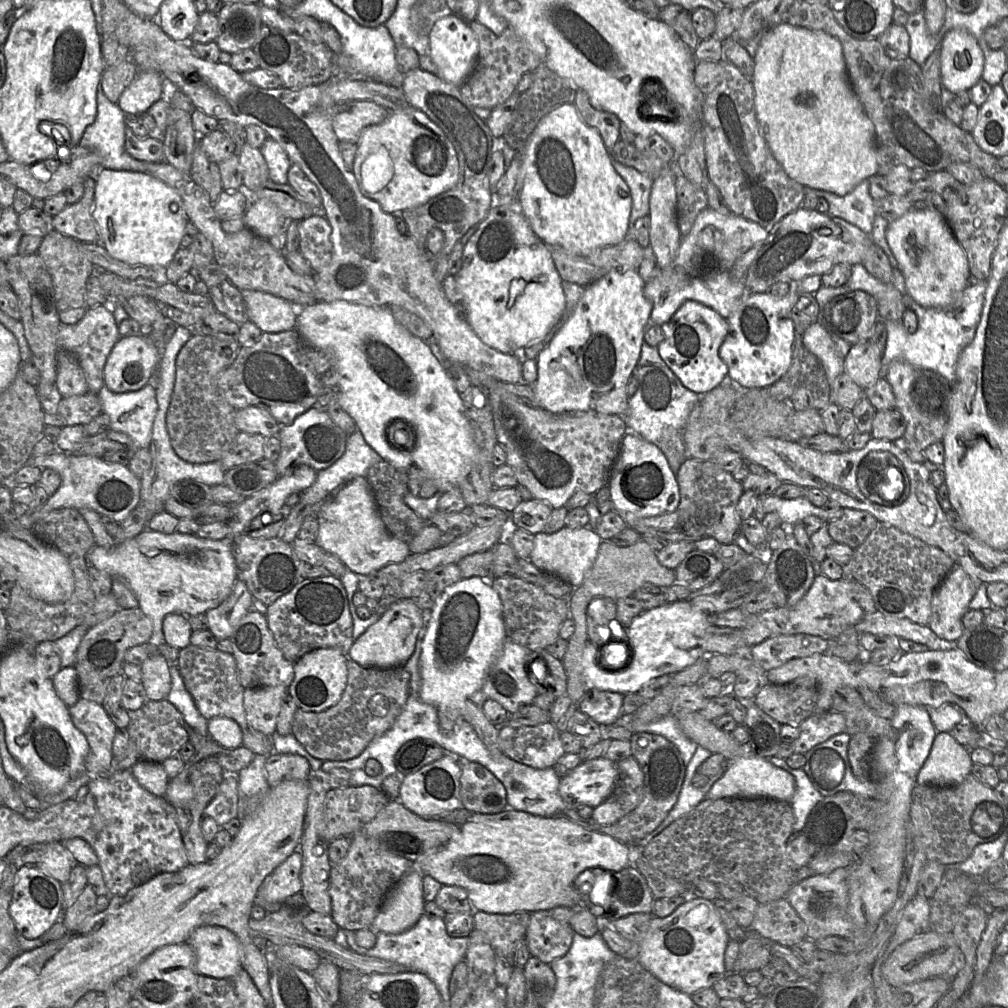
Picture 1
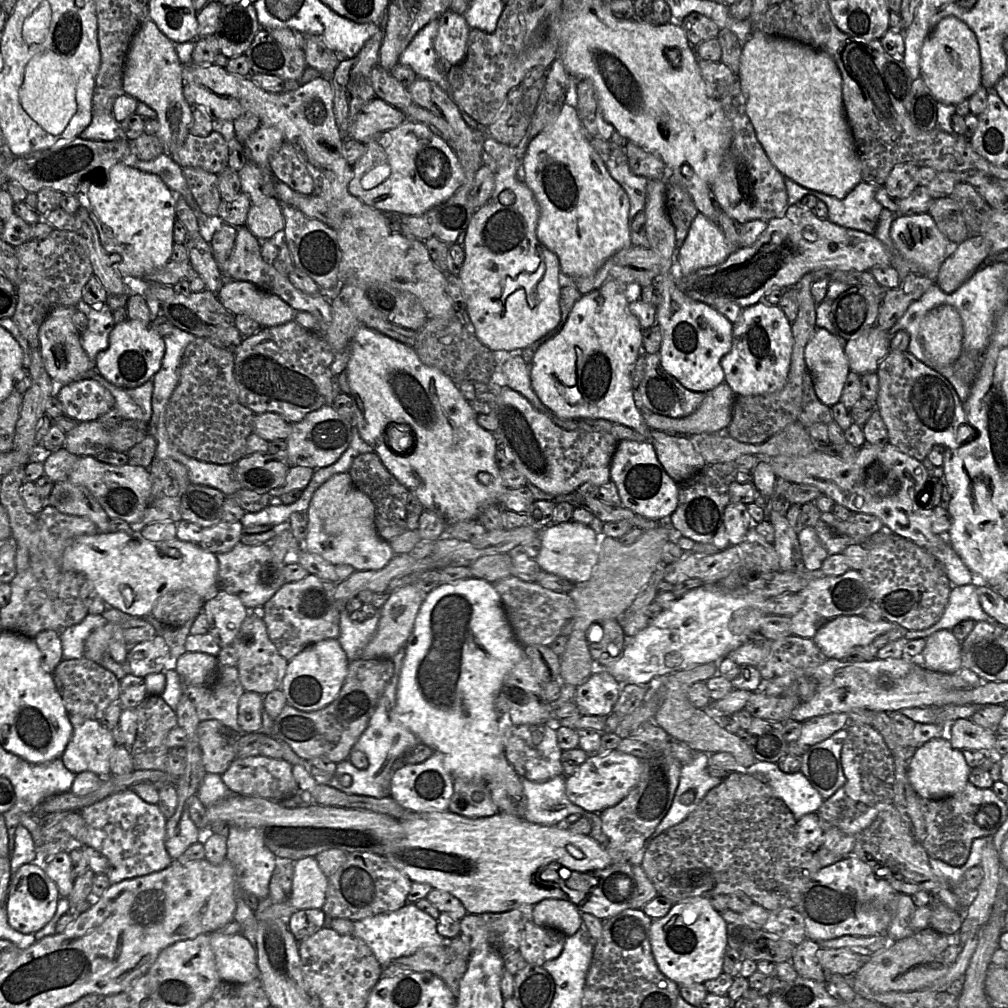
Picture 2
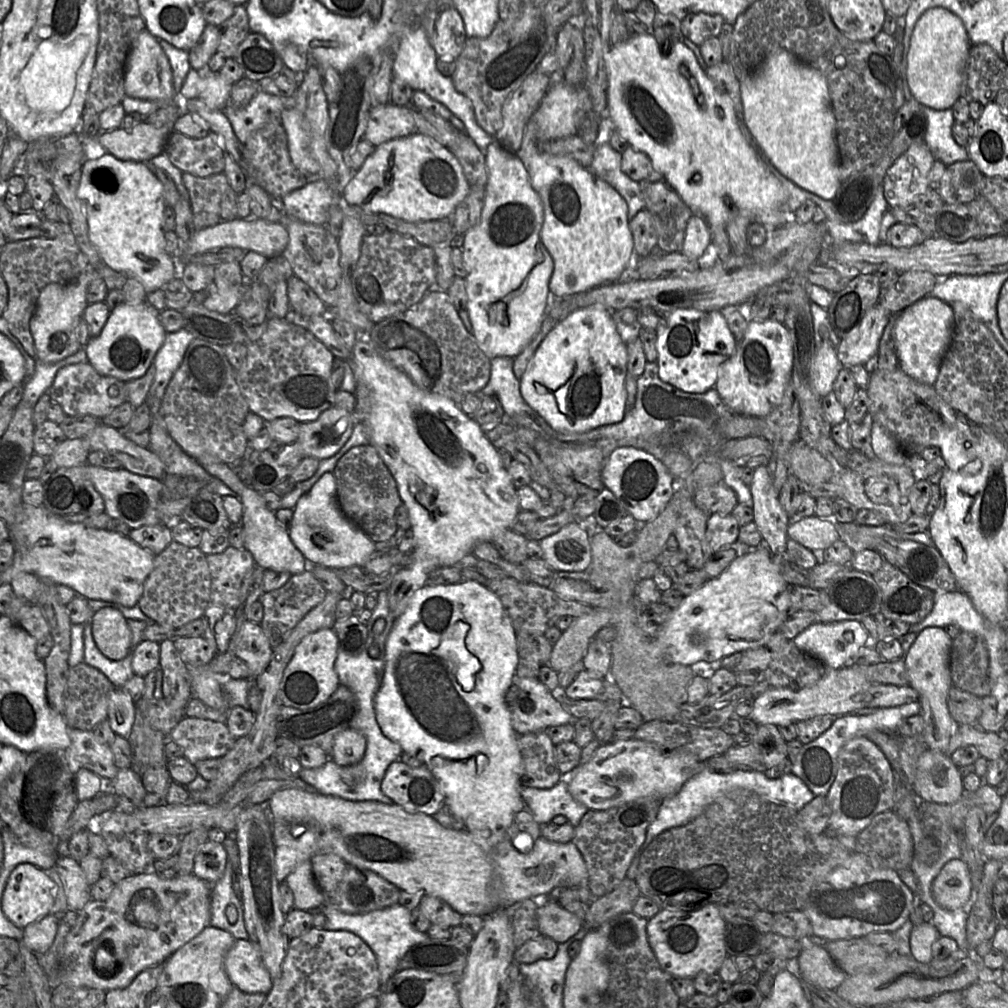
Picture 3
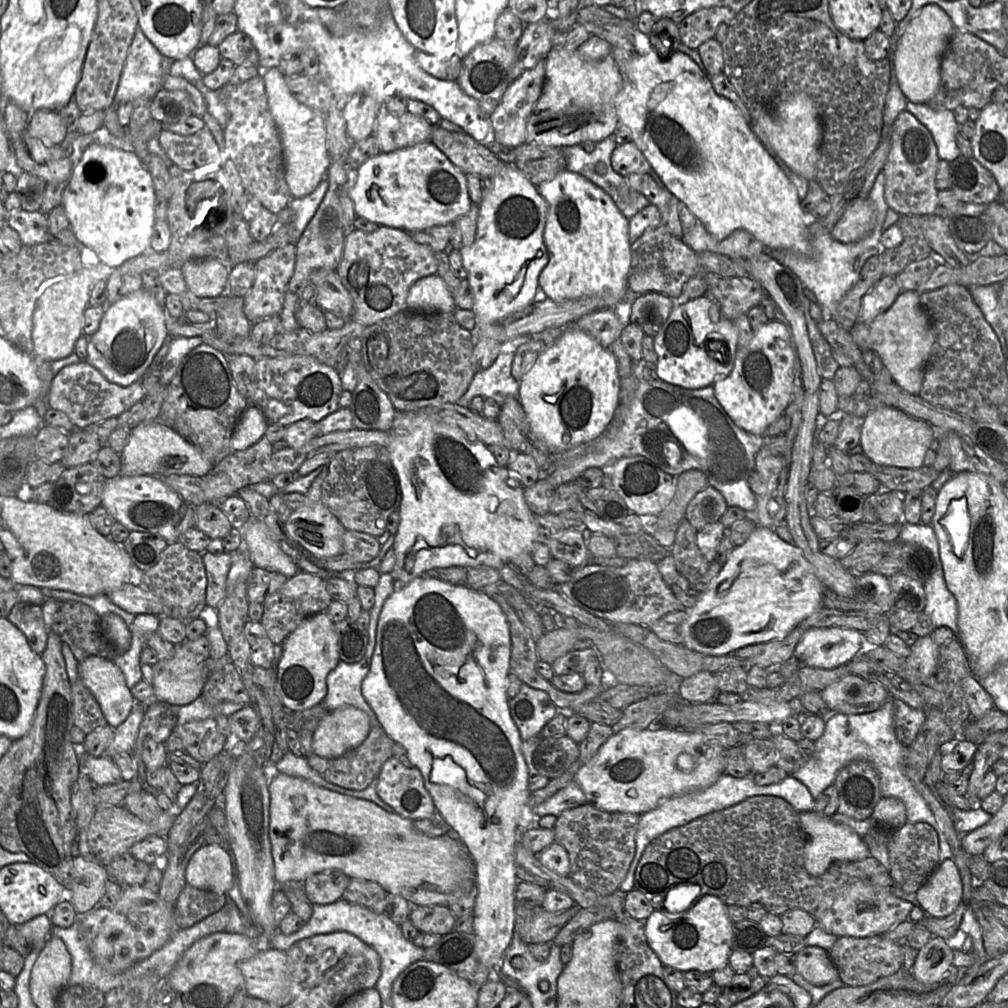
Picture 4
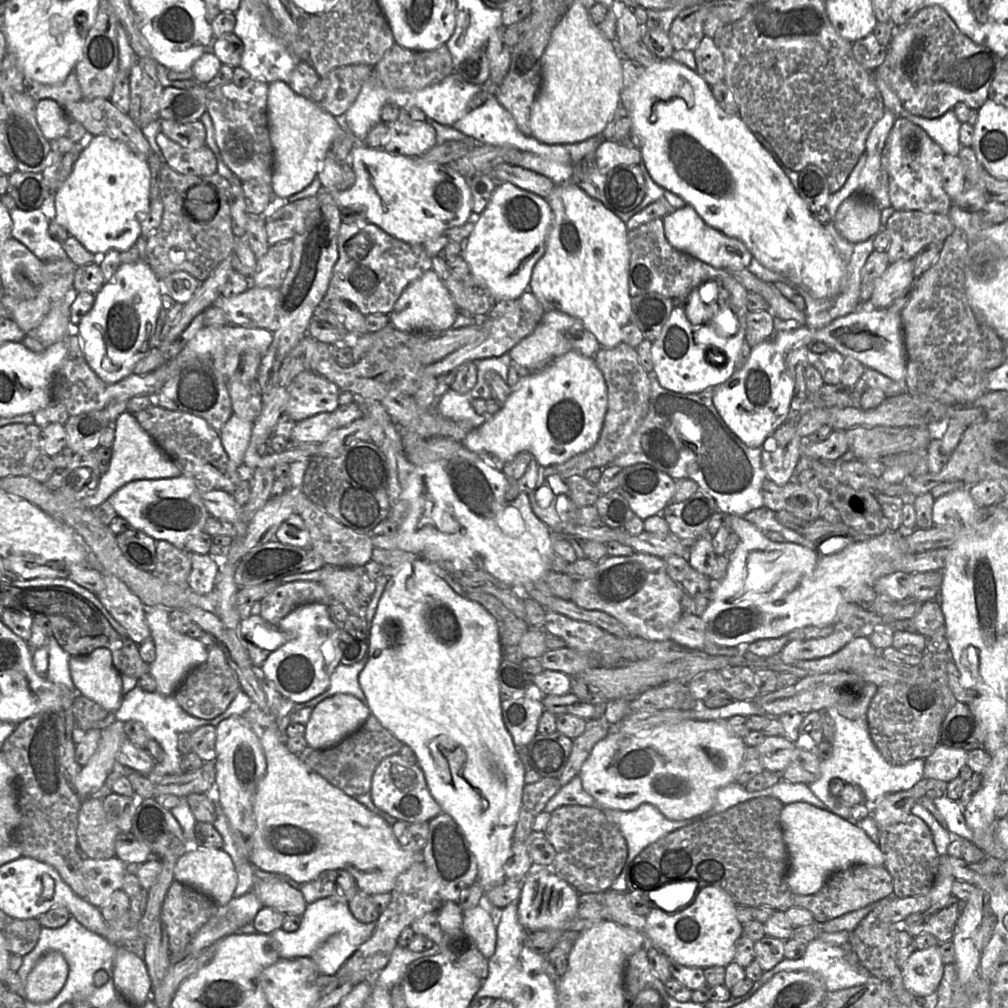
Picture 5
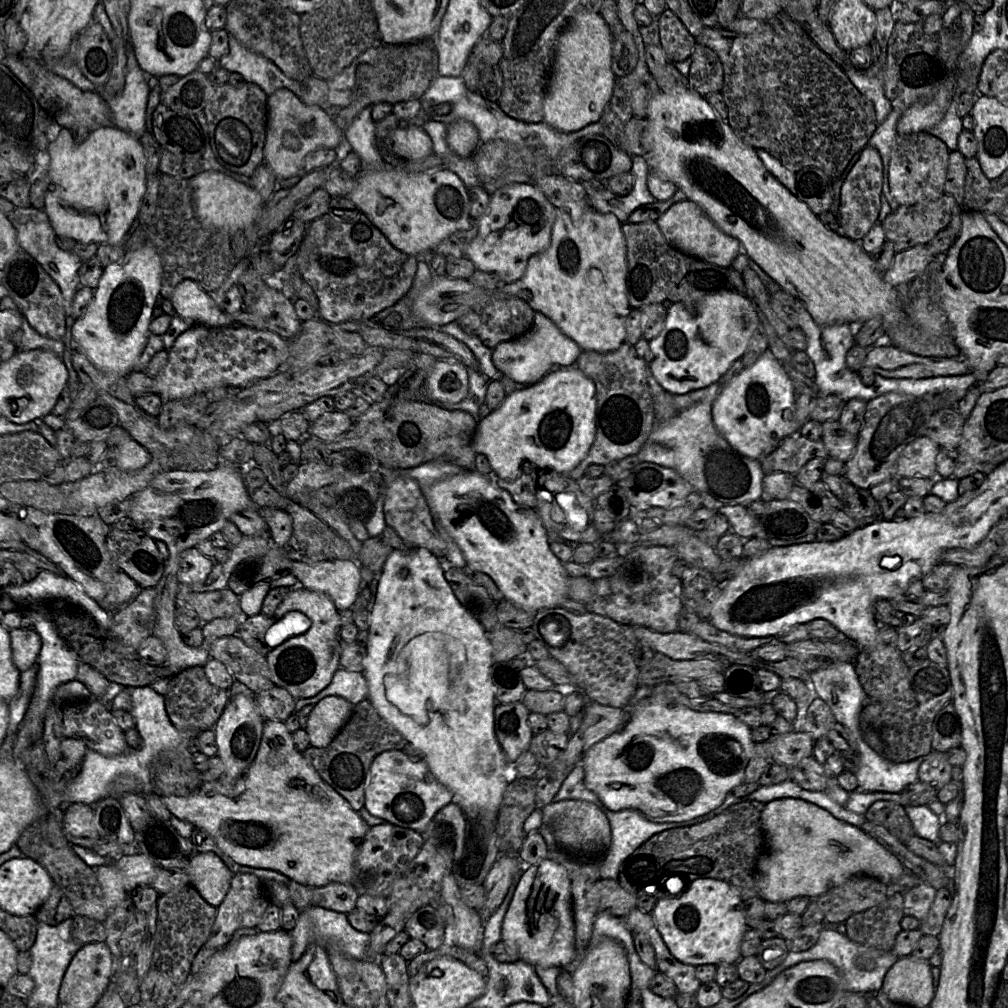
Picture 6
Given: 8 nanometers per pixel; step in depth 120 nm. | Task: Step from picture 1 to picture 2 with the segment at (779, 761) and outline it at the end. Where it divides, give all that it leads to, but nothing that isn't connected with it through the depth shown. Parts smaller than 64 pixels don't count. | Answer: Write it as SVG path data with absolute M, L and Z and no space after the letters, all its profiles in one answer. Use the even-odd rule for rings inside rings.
M756 761L737 773L762 778L792 811L797 821L808 813L818 813L824 799L802 772L784 773L778 763Z

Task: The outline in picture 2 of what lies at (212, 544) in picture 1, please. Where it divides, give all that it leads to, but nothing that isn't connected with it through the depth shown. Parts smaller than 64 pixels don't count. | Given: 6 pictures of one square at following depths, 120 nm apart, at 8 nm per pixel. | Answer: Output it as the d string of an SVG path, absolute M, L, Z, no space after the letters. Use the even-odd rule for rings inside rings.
M96 532L94 534L79 536L75 538L65 549L61 558L61 568L62 571L64 572L76 572L83 574L89 581L93 583L96 592L108 607L119 609L122 612L127 613L136 618L145 618L147 616L150 616L152 609L157 600L164 594L171 591L191 589L194 592L196 592L199 596L201 596L205 600L205 602L214 598L219 591L218 560L216 554L205 551L198 544L181 541L177 538L168 541L157 541L157 542L149 541L144 537L142 537L137 532L134 532L132 535L128 535L123 532L107 532L107 533Z

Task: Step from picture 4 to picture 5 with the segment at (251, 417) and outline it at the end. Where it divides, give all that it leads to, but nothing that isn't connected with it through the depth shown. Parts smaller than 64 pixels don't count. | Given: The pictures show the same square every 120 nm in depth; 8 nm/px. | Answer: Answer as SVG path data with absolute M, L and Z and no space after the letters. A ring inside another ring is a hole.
M233 414L219 431L222 445L229 459L241 467L251 437L253 423Z

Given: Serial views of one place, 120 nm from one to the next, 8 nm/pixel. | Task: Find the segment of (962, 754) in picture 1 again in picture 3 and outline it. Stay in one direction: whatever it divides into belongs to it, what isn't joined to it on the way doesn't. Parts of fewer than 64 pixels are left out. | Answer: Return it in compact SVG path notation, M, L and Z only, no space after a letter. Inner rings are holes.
M927 748L917 760L914 791L919 801L956 803L964 795L963 776L949 754Z

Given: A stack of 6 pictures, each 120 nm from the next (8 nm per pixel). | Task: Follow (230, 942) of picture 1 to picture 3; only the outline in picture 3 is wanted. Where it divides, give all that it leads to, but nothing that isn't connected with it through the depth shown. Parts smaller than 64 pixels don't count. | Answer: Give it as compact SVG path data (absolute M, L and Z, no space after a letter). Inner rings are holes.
M237 939L224 960L232 984L246 993L268 994L274 980L263 964L259 949L251 940Z

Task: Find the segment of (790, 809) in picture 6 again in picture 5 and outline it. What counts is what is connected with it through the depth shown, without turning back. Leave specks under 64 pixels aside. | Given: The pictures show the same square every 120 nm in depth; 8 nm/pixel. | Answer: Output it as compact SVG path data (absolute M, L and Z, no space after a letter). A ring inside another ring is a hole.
M806 802L786 804L781 812L781 823L789 854L786 881L795 894L815 894L831 874L849 866L885 864L885 857L879 845L872 841L862 828L827 809Z

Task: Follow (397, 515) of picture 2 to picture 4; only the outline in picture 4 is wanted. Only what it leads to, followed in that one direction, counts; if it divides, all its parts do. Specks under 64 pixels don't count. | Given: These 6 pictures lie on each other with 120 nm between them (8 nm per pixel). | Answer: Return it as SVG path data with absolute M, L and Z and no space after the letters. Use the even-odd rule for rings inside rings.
M377 445L344 449L336 453L326 468L321 499L346 530L376 538L384 534L389 515L399 508L401 502L398 475L387 450Z

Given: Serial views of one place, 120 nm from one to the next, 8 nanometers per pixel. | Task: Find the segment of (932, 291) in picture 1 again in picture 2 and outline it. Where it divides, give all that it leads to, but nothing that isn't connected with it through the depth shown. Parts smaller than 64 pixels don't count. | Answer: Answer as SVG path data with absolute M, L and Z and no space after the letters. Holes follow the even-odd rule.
M929 213L897 215L891 225L890 236L901 257L913 266L915 271L911 273L927 275L934 280L943 262L958 245L947 239Z

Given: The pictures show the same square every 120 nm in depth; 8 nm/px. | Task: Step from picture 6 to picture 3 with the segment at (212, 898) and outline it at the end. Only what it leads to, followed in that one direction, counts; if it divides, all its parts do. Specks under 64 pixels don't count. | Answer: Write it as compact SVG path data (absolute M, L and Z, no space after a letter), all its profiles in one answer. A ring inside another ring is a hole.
M208 839L195 857L194 875L215 884L225 872L227 859L228 853L223 843Z

